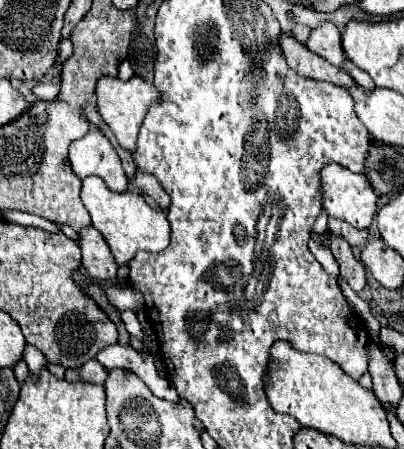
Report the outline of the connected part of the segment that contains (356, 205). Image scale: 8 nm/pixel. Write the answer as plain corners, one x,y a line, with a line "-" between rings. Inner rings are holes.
330,163
322,171
322,191
324,191
322,207
328,211
330,217
342,219
356,229
368,229
370,227
374,213
376,213
376,193
372,191
372,185
368,185
364,175
352,173
346,167

